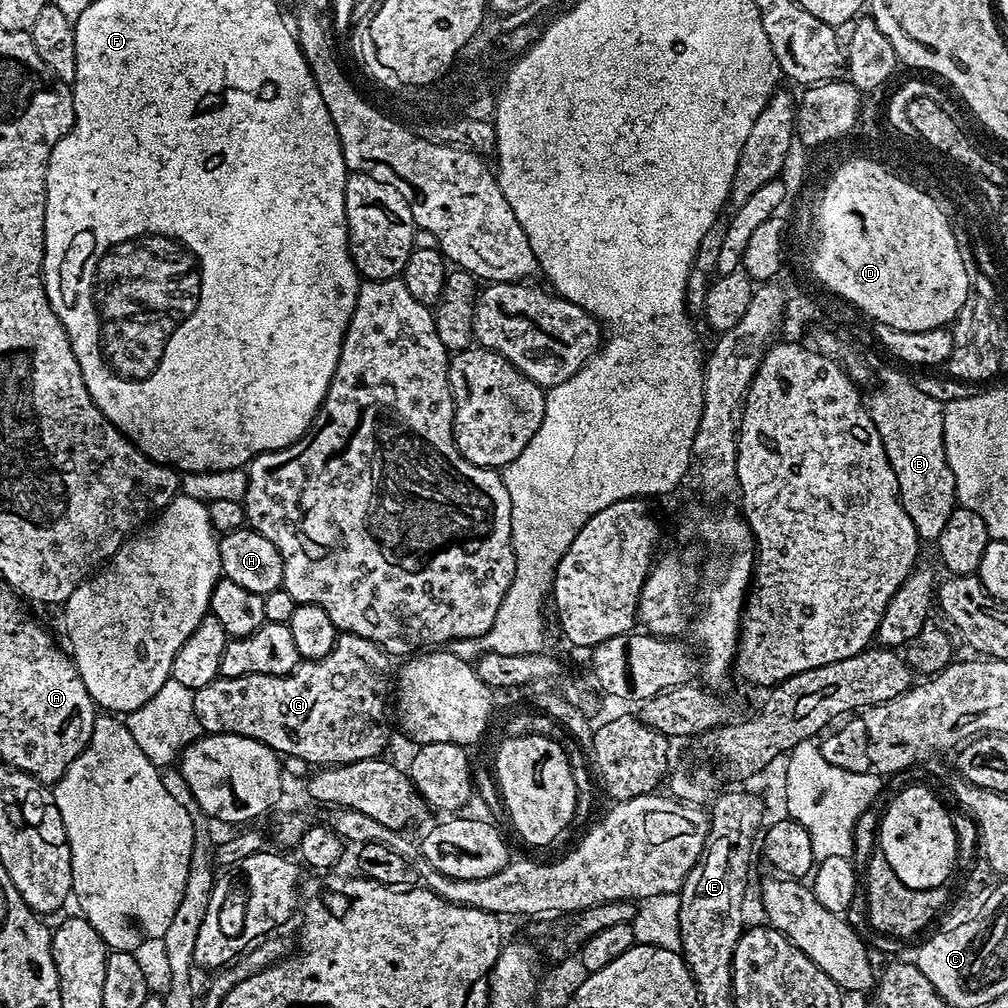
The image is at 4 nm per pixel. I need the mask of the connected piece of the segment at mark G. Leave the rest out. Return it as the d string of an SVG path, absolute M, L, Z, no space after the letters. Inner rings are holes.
M346 632L337 635L334 650L330 650L330 654L326 654L326 658L305 660L294 671L285 676L271 676L270 674L250 674L238 678L220 676L214 682L210 682L210 686L195 689L193 694L194 712L205 733L219 734L225 732L235 736L249 736L266 746L270 746L281 757L294 755L304 758L311 766L335 766L337 764L353 764L359 760L375 760L385 755L384 747L388 744L388 716L390 720L390 672L388 676L388 663L390 663L390 657L383 648L379 648L377 644L362 638L358 634Z

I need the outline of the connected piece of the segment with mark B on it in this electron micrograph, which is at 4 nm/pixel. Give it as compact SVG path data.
M892 368L880 372L880 385L870 396L872 421L884 443L886 458L898 478L900 501L914 522L914 530L921 541L935 542L938 534L946 527L950 514L958 507L954 470L946 462L946 446L942 426L944 404L918 390L913 377L903 376Z

